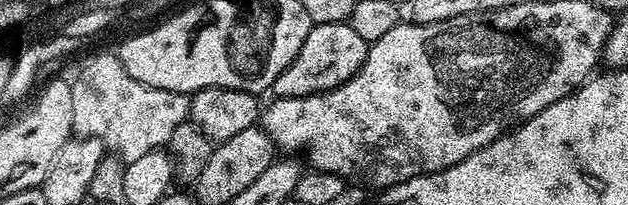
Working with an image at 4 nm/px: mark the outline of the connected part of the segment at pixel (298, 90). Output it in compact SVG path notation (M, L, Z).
M350 21L312 25L309 36L305 36L305 44L301 44L301 52L297 52L293 64L277 76L270 93L275 98L292 98L337 88L362 68L368 45L361 36L357 36L357 32L353 32Z

